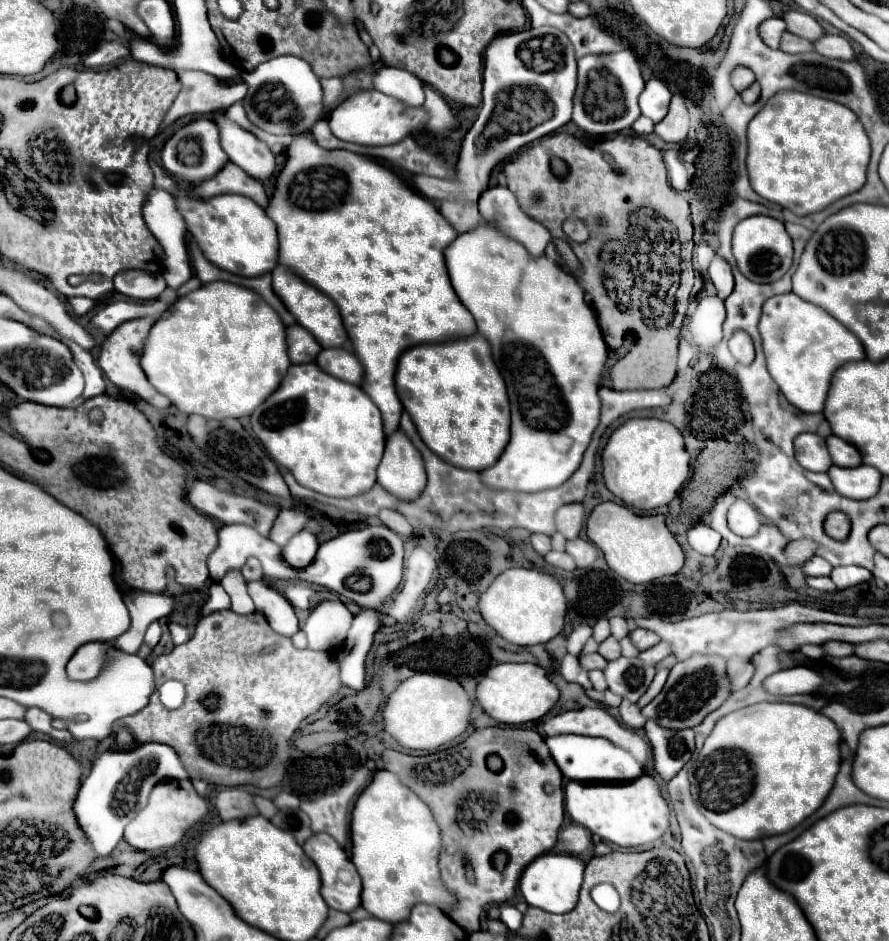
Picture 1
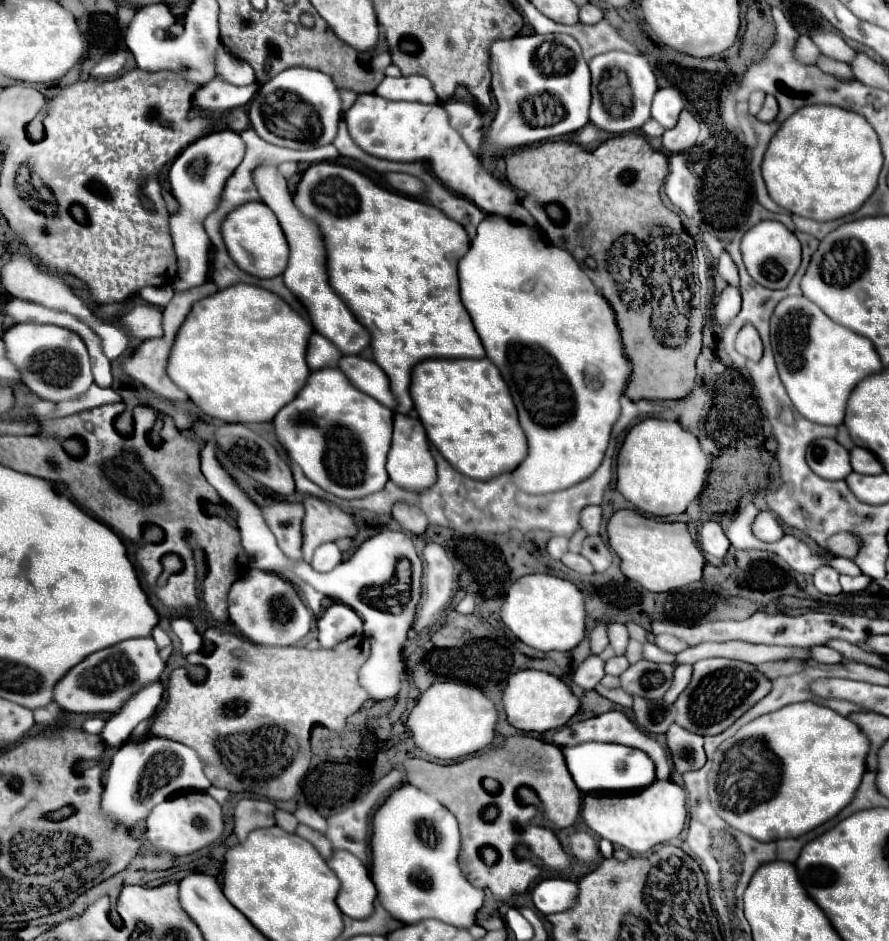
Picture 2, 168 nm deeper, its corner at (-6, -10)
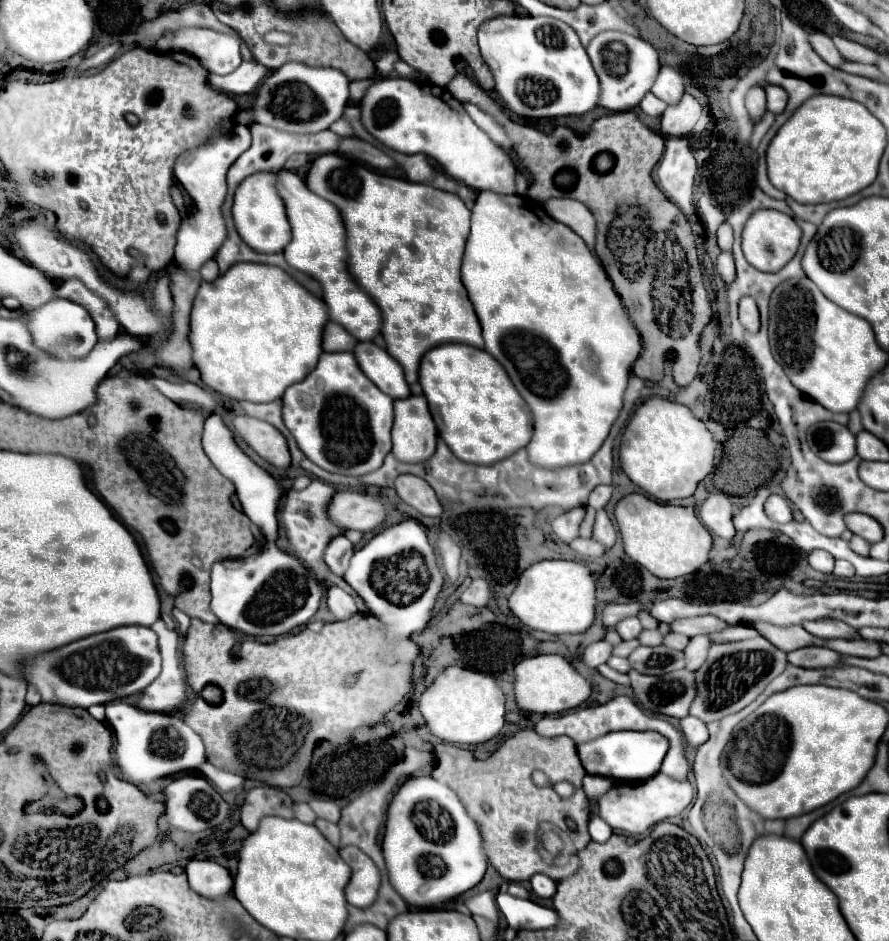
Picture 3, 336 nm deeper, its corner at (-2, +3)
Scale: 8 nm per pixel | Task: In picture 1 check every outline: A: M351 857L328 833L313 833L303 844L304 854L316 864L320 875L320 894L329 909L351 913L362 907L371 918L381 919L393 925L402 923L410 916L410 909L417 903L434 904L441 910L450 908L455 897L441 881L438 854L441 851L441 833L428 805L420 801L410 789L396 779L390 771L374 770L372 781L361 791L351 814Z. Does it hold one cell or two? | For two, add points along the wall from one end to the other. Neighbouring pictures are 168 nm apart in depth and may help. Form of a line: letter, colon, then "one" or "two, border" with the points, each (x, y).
A: two, border (350, 857), (361, 883), (361, 905)

